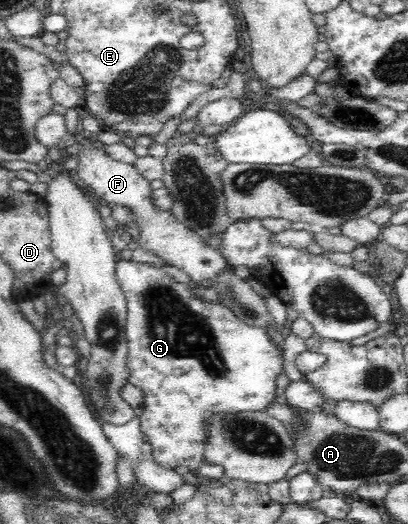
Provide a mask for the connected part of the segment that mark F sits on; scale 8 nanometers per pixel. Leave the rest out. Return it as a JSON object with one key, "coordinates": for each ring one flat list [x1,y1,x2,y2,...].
{"coordinates":[[94,138,88,140,87,145,81,146,78,168,73,175,83,180,84,186,89,188,89,192,97,200,111,207,126,208,130,212,130,227,136,235,135,241,139,248,155,254,168,266,180,268,187,276,191,276,191,280,205,280,218,275,224,267,225,257,210,248,199,233,177,220,171,211,157,208,150,180,137,173,133,164,117,163,103,155,101,147]]}

